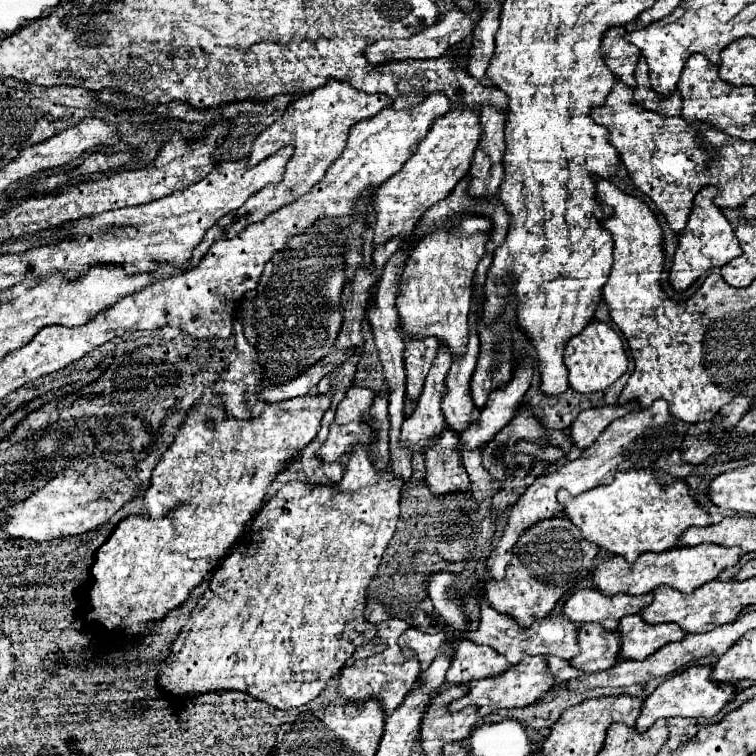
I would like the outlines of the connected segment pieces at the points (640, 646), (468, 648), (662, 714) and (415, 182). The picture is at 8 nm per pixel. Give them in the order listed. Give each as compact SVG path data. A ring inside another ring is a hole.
M639 614L625 616L617 628L621 636L621 660L645 660L667 642L677 642L685 636L677 624L647 624Z
M455 638L455 654L451 656L449 684L465 684L473 678L485 678L501 674L509 668L509 662L497 654L491 646L479 646L467 638Z
M689 666L683 672L673 674L671 678L661 682L659 688L649 698L643 700L643 708L635 722L635 730L639 734L643 734L659 718L667 720L667 718L699 718L699 716L711 718L711 716L715 716L735 696L735 688L733 688L733 684L723 684L723 682L711 680L709 674L711 674L709 666Z
M455 108L433 122L425 140L419 144L417 152L407 160L407 164L395 176L391 176L391 180L381 184L381 188L371 196L371 210L375 214L375 248L385 244L393 236L399 236L403 232L409 234L423 212L427 212L427 208L449 196L455 184L469 172L471 158L481 136L483 132L479 116L473 110Z

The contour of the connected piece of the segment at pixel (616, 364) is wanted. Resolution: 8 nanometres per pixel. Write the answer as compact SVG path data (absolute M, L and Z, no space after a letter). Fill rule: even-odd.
M591 320L581 334L573 336L565 346L565 364L569 370L569 386L575 392L589 394L599 392L611 386L625 370L627 370L627 354L623 350L623 342L615 330L607 324Z

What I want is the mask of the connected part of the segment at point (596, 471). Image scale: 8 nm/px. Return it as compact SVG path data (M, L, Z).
M655 400L655 404L647 410L637 410L637 412L629 412L623 418L615 420L615 424L611 424L607 428L607 432L603 432L595 444L587 450L583 450L583 454L575 460L569 460L567 464L561 464L553 470L543 472L527 490L525 494L515 502L511 516L507 520L503 538L499 540L495 552L487 558L487 570L491 574L491 578L501 580L505 576L505 566L509 564L511 558L511 550L519 538L519 534L533 526L535 522L543 520L543 518L553 518L559 516L563 512L561 504L555 498L555 492L559 488L569 490L573 496L591 490L595 486L601 484L611 484L613 476L617 470L629 470L629 468L651 468L661 456L671 454L673 450L679 450L685 436L687 436L687 426L685 422L673 418L669 414L669 406L665 400Z

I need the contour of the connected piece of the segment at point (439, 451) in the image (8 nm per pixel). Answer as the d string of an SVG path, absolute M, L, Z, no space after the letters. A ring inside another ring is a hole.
M451 428L435 438L435 444L425 450L425 468L427 468L427 486L433 494L459 492L469 488L469 476L461 466L461 452L457 450L459 434Z

